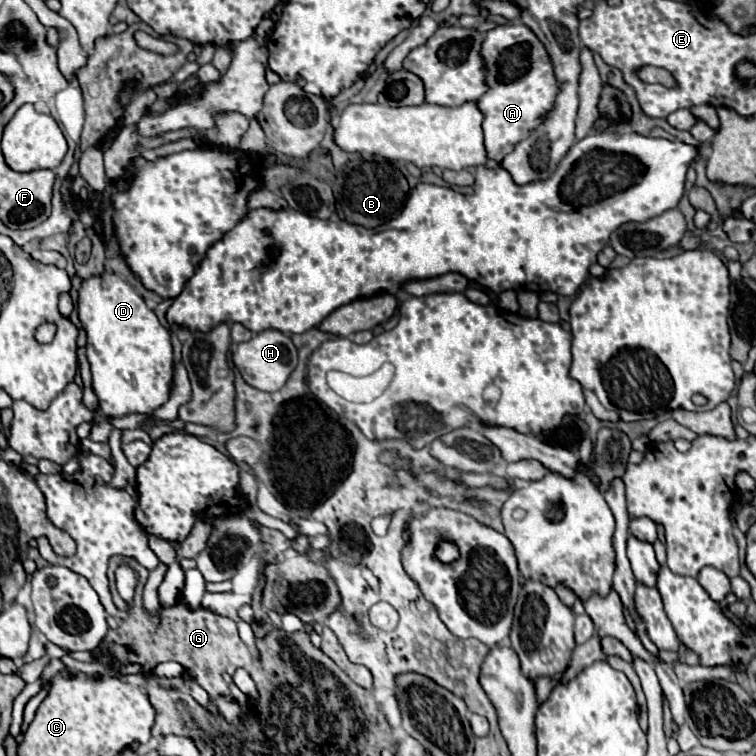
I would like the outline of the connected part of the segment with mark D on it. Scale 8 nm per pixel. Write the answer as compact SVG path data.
M100 274L82 282L78 314L88 334L86 356L92 370L92 390L98 398L90 440L108 442L112 418L152 414L168 402L172 390L172 342L146 302L116 274Z

